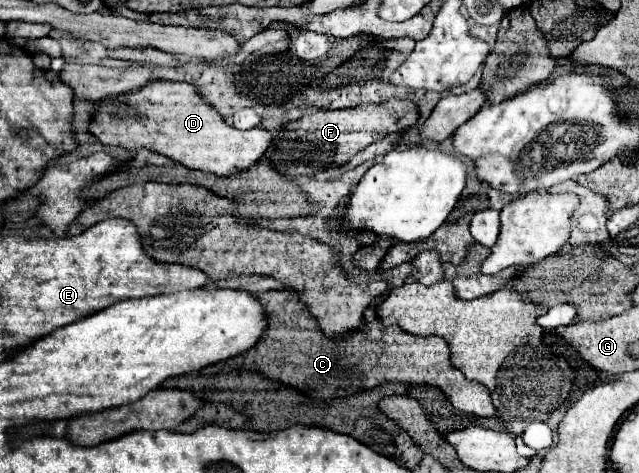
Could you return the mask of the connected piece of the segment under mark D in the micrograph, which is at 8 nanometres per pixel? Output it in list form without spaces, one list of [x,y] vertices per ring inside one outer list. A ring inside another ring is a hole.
[[[153,81],[141,91],[121,95],[117,99],[121,109],[99,109],[93,115],[89,131],[105,145],[121,145],[129,151],[145,147],[149,151],[171,157],[189,169],[199,169],[215,175],[237,175],[253,167],[269,143],[273,133],[263,127],[253,127],[239,131],[231,127],[217,109],[207,103],[197,87],[189,83],[173,81]]]

